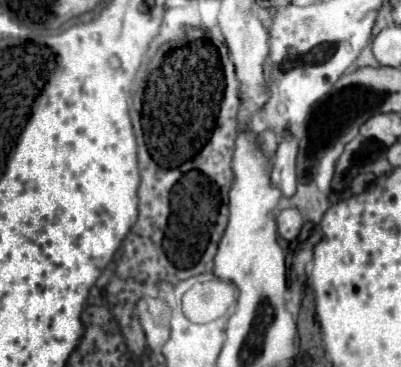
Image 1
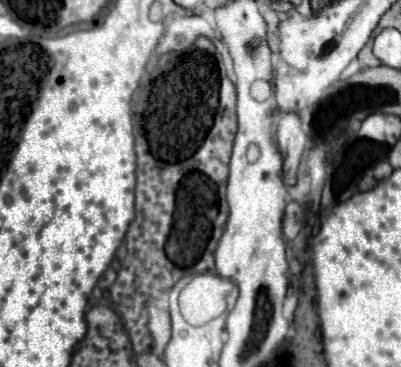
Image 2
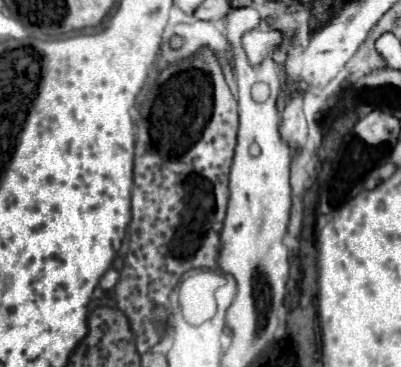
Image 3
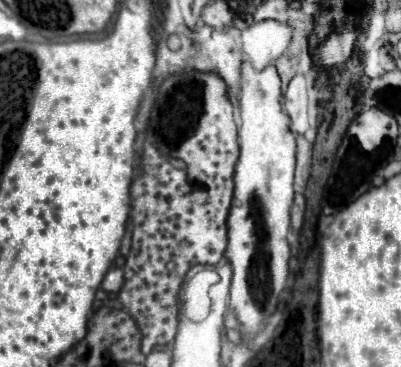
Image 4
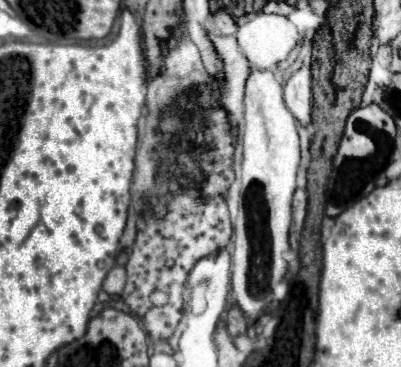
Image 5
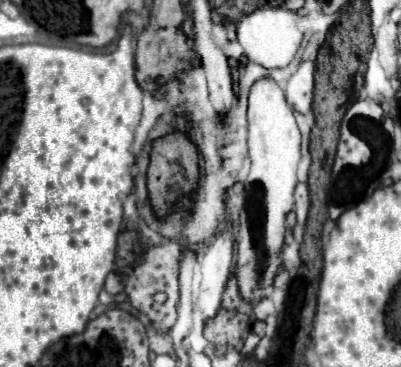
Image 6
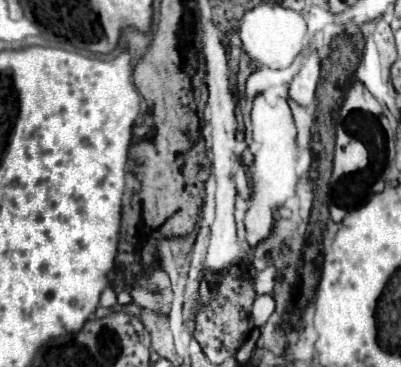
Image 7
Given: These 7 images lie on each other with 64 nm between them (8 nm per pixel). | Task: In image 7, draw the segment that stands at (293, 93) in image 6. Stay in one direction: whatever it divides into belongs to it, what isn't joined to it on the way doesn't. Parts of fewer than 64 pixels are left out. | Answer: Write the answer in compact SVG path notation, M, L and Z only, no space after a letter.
M310 54L306 64L298 70L294 80L290 82L290 92L288 94L300 106L314 104L314 92L316 92L318 80L320 80L320 60L322 58L318 54Z

